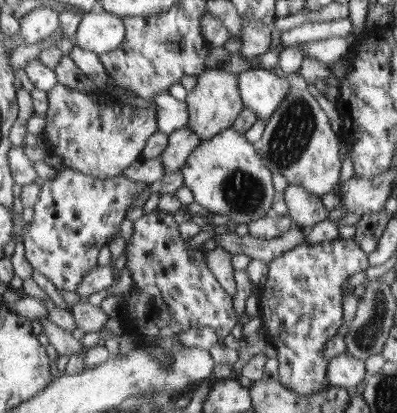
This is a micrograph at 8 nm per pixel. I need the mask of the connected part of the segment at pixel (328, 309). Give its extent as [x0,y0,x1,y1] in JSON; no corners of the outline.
[256,238,370,394]

